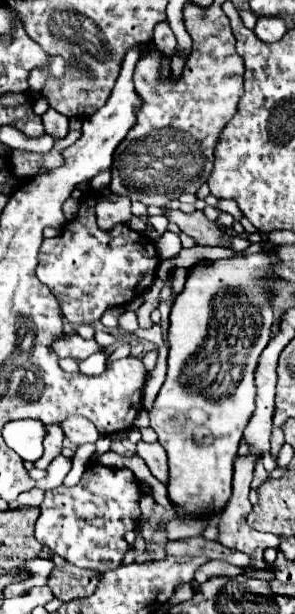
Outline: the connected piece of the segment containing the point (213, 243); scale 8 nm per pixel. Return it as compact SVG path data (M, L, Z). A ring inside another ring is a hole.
M169 209L165 211L165 217L169 223L175 223L181 233L189 235L195 239L197 245L207 245L207 247L229 247L235 251L243 251L249 247L249 241L239 235L227 235L221 233L217 223L209 221L203 211L193 211L193 213L183 213L179 209Z

